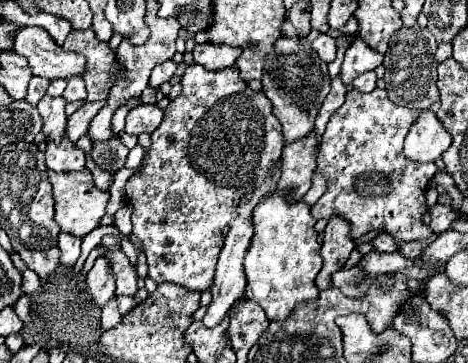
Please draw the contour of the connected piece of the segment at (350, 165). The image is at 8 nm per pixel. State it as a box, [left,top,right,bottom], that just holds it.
[311,89,437,241]

